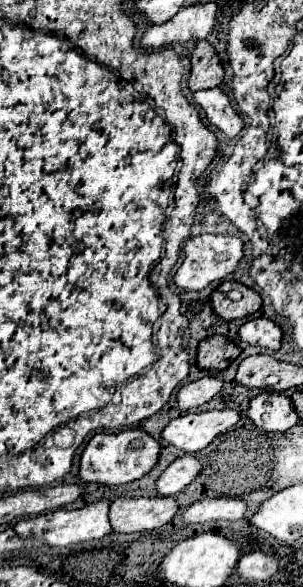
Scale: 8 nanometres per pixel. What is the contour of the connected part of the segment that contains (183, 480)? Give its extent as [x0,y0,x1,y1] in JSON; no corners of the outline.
[156,454,202,496]

